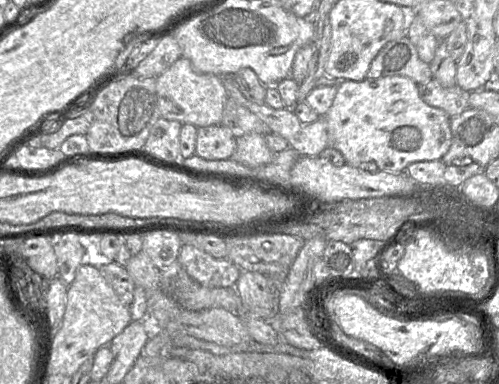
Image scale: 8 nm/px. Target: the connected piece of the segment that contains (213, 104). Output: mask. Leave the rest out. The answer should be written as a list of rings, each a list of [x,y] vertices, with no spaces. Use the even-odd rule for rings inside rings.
[[[181,57],[165,72],[156,77],[157,104],[160,117],[166,120],[206,127],[221,124],[227,92],[222,78],[213,74],[196,71],[191,62]]]

